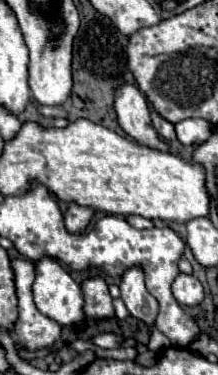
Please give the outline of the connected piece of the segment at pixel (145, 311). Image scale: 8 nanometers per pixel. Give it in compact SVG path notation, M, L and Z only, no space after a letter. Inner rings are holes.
M133 265L131 269L125 269L121 275L121 299L127 305L129 313L135 319L141 319L145 323L155 323L157 317L157 301L155 297L145 289L145 277L143 269Z

